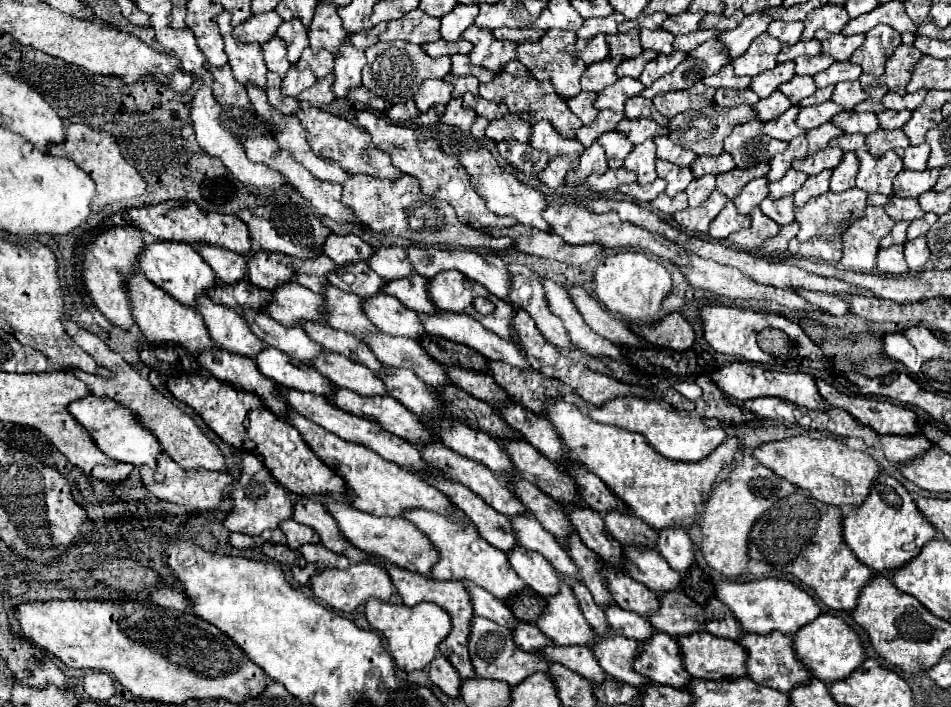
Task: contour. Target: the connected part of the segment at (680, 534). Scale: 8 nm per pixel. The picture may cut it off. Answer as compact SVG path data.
M668 528L660 532L658 552L680 574L686 574L694 564L694 544L684 528Z

